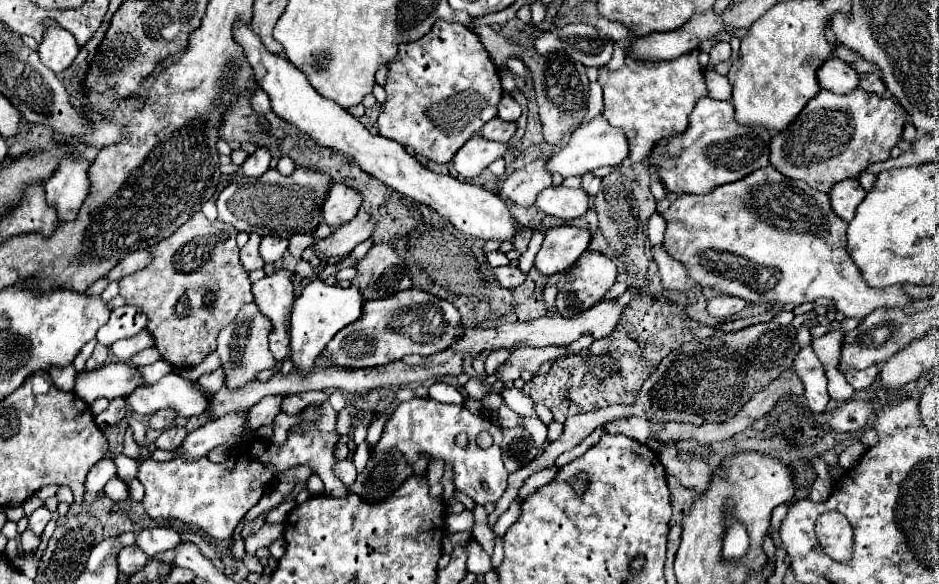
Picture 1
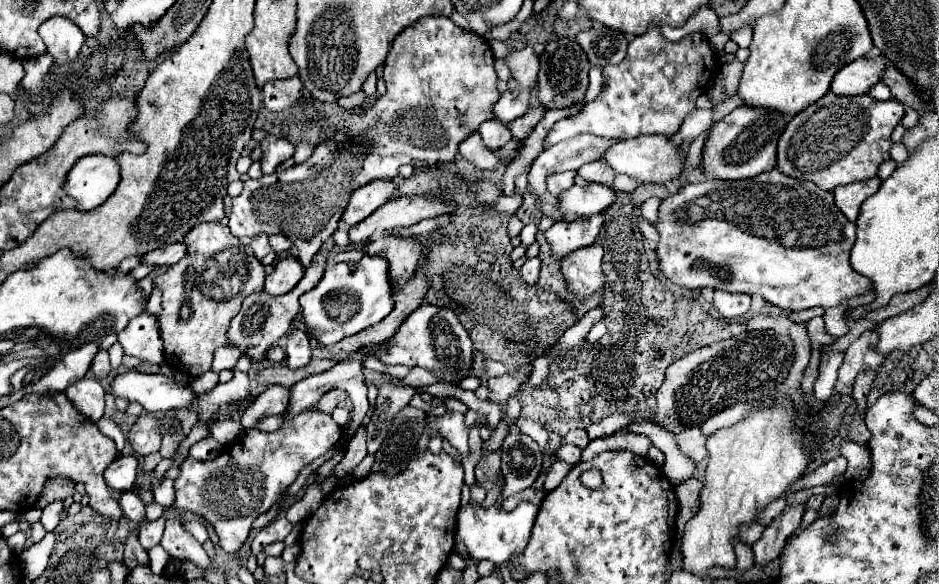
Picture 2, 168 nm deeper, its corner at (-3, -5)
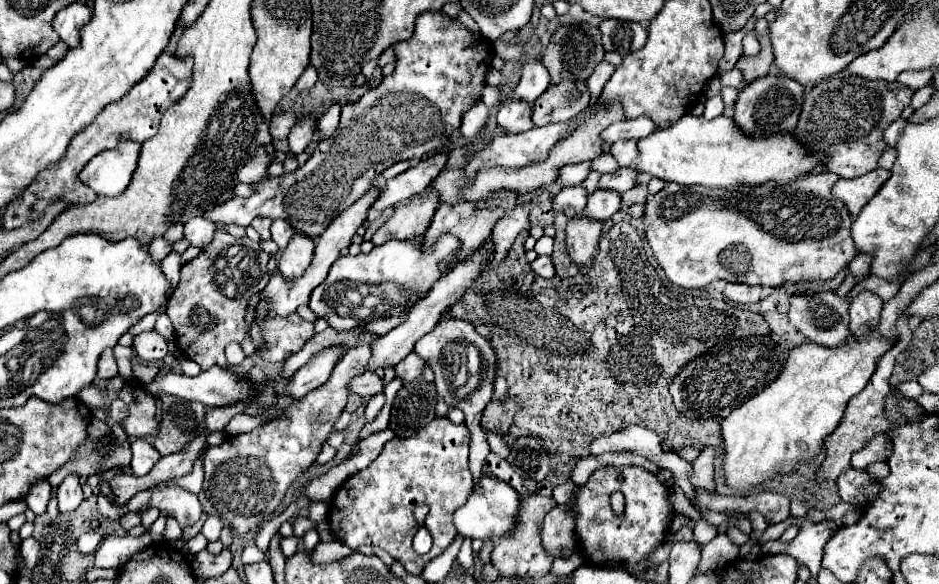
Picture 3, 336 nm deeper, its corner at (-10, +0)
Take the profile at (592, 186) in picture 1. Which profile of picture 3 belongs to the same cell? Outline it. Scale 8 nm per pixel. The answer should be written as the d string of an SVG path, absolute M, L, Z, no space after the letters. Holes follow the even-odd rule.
M621 141L621 143L613 143L611 151L613 159L619 163L619 167L629 167L633 163L633 159L637 159L637 141Z

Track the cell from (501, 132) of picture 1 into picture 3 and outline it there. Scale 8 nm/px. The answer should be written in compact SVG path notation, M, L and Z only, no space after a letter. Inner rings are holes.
M585 83L551 85L537 103L533 103L533 125L549 125L569 121L589 105L589 91Z

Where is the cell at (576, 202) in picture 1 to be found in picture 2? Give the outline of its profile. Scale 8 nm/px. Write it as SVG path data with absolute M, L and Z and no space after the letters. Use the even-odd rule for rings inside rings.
M606 184L572 186L560 196L560 210L578 216L590 216L606 210L616 198L616 192Z

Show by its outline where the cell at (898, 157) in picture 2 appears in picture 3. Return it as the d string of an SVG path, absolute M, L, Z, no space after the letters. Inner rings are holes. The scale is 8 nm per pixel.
M898 118L884 131L883 137L888 147L894 147L896 145L898 138L907 123L908 122L902 118Z

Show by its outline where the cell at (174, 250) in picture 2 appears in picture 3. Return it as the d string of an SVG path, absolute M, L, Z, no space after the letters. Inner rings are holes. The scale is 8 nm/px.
M197 217L197 219L191 219L189 223L185 223L183 239L191 247L205 247L213 239L215 229L217 229L217 225L213 221L209 221L205 217Z

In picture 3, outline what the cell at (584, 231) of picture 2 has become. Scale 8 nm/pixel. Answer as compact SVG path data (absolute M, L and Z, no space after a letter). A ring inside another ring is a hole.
M595 191L587 197L587 205L581 215L595 221L607 221L619 211L619 203L621 195L613 195L613 191Z

